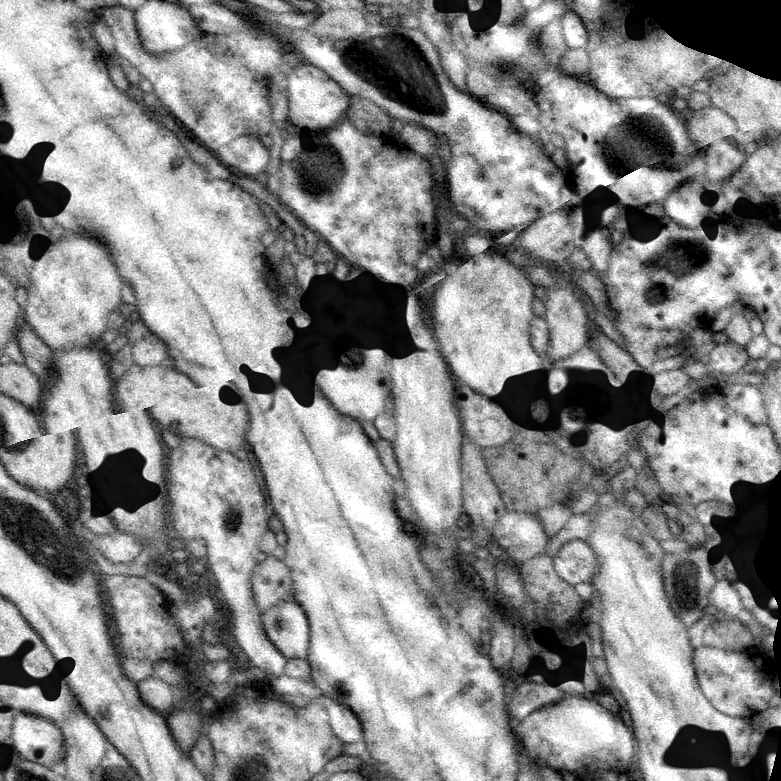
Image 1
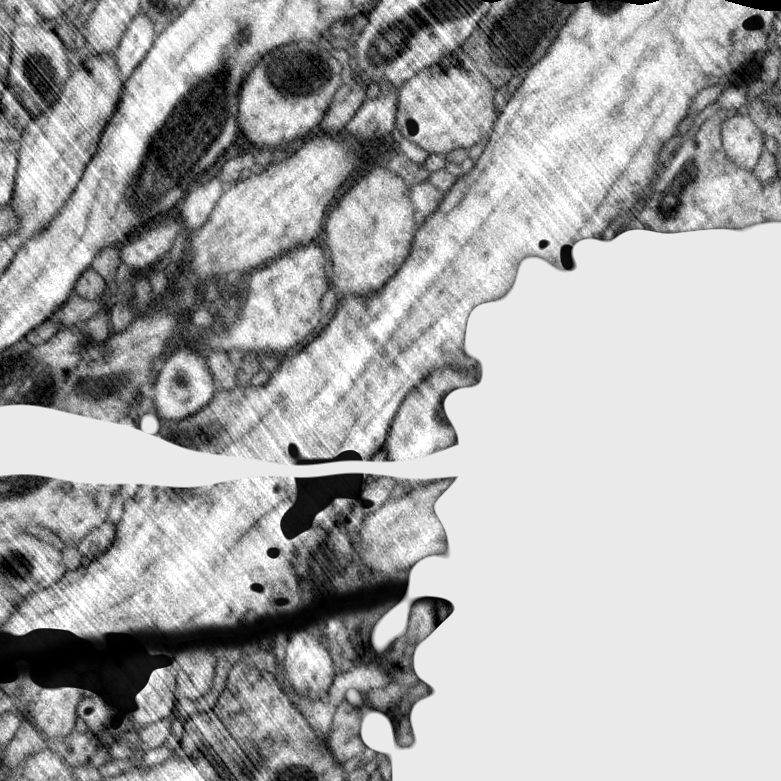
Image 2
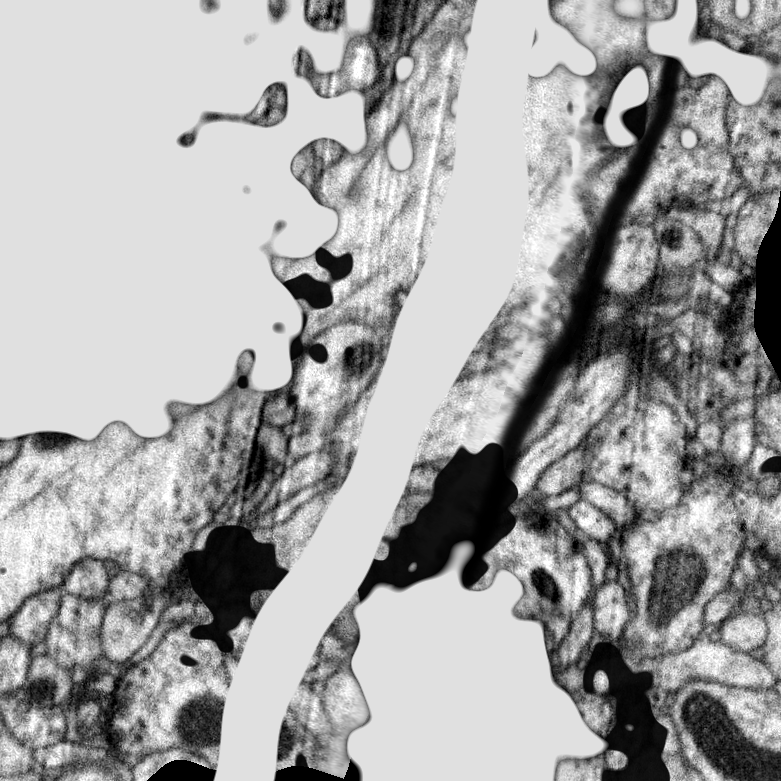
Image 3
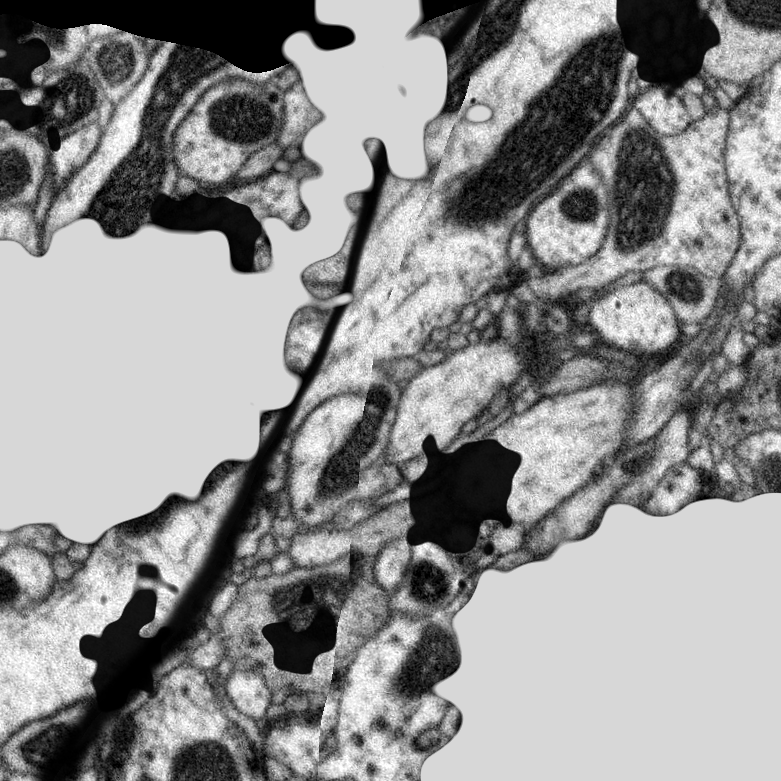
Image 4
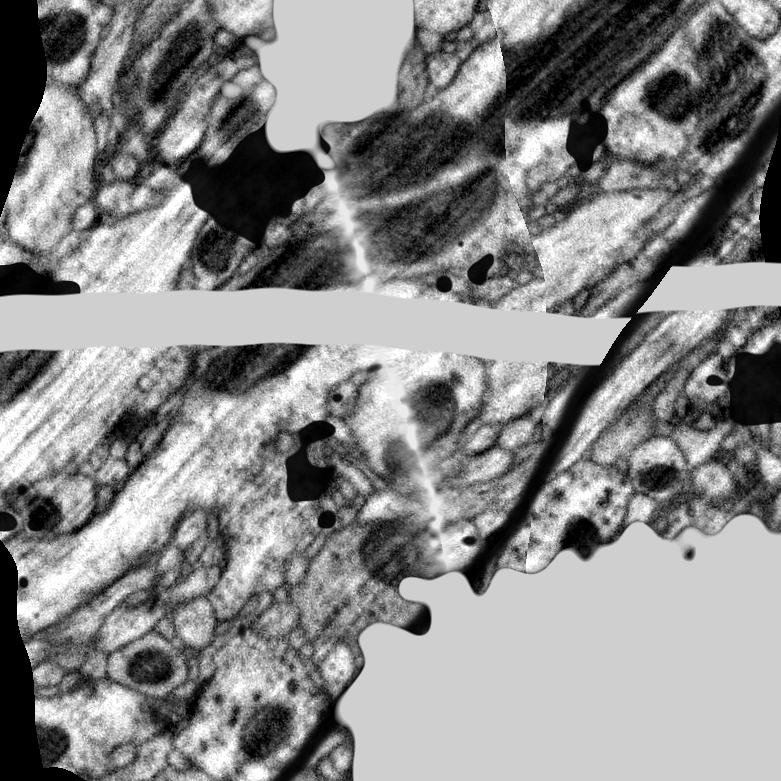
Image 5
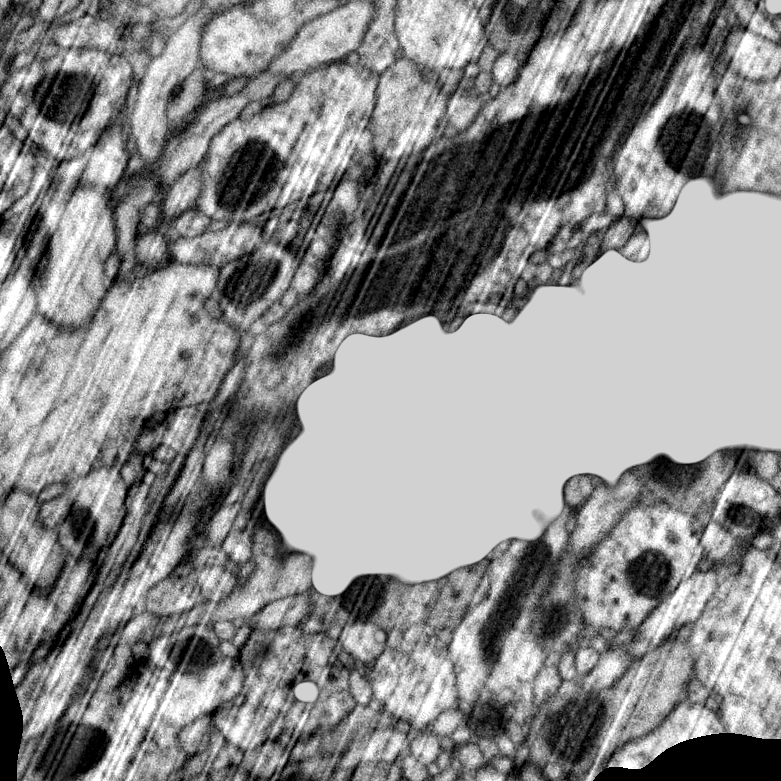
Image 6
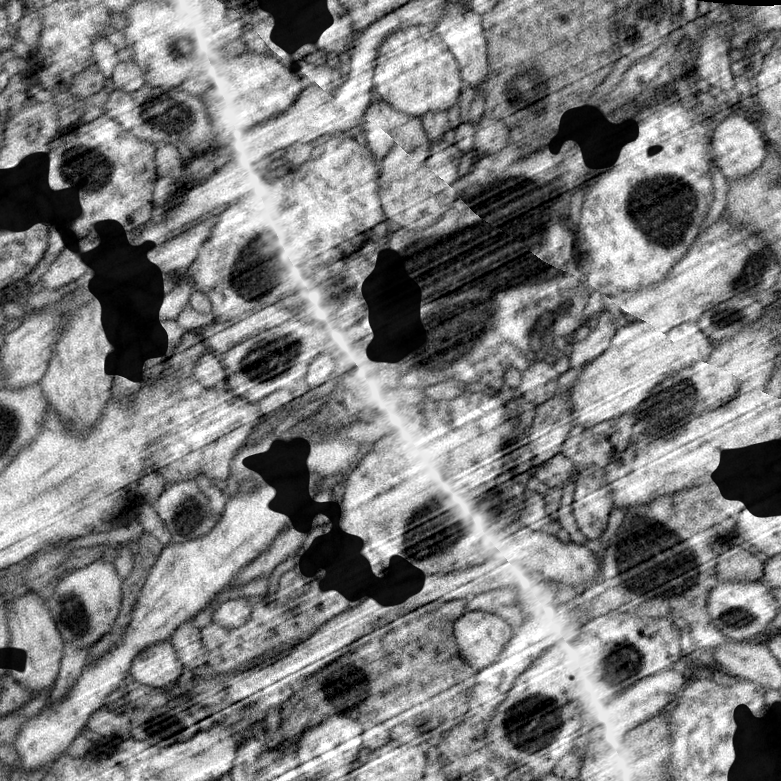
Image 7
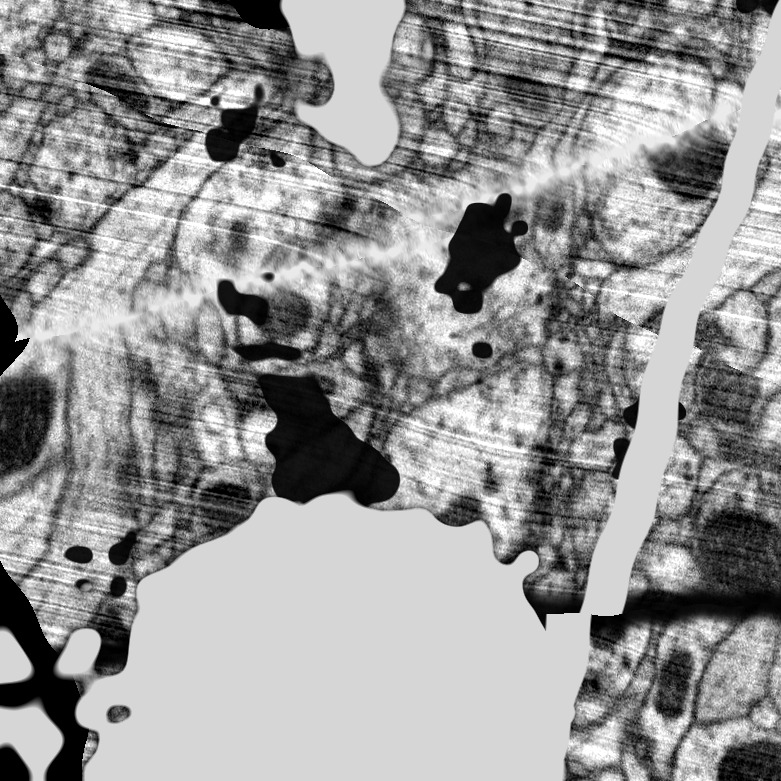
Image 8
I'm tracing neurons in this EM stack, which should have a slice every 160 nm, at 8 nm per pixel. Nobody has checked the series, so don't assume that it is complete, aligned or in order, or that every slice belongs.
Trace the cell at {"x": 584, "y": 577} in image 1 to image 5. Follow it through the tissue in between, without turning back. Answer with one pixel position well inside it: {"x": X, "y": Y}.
{"x": 336, "y": 663}

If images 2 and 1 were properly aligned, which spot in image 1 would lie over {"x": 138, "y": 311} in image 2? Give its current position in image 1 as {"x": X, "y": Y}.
{"x": 200, "y": 640}

